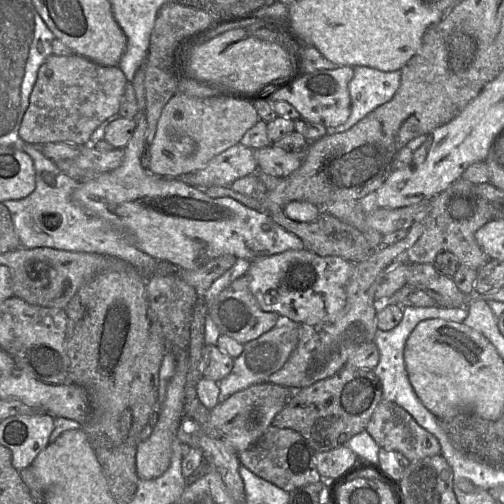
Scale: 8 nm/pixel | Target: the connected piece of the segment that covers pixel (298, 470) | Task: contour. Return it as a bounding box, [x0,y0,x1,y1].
[239,425,323,492]

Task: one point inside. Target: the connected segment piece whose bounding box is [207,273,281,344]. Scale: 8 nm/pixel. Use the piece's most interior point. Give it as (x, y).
(235, 311)

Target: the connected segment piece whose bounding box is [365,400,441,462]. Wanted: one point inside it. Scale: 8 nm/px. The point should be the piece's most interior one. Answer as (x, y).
(393, 428)

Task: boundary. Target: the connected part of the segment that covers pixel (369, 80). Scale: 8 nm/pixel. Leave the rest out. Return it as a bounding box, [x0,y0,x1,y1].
[329,66,401,134]

